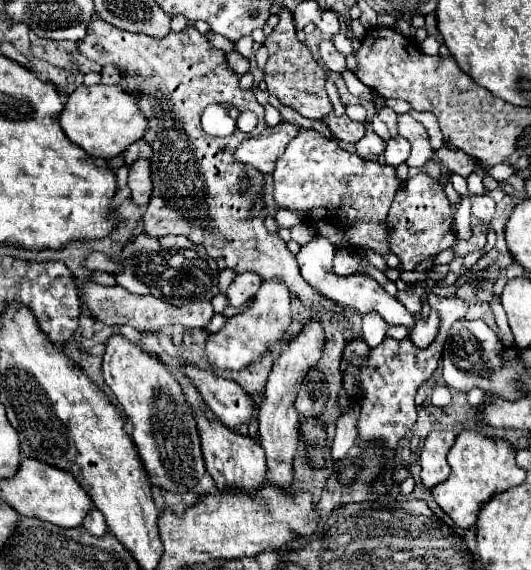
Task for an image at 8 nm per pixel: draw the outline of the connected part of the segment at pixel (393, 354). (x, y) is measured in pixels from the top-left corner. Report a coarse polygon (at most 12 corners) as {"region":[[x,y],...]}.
{"region":[[428,295],[440,331],[426,349],[384,339],[360,367],[364,439],[384,441],[386,471],[416,423],[414,397],[438,367],[468,304]]}

